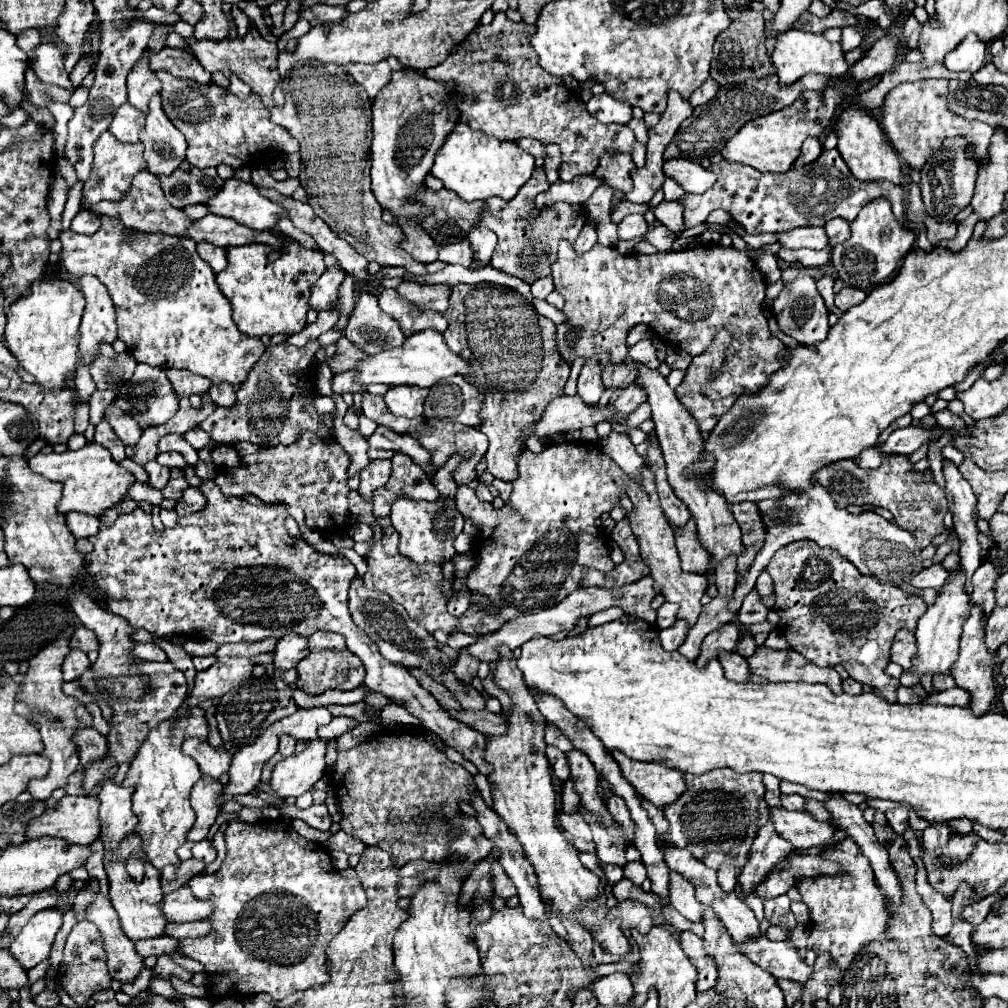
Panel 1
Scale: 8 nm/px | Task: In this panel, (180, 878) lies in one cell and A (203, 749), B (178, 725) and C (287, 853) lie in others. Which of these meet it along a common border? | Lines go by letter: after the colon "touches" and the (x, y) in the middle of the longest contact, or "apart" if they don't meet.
A: apart
B: touches (172, 865)
C: touches (194, 876)

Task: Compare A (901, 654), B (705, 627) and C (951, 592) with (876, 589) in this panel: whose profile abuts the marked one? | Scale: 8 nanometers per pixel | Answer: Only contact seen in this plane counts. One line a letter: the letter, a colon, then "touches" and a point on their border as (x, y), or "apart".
A: touches (893, 639)
B: touches (839, 554)
C: touches (920, 617)

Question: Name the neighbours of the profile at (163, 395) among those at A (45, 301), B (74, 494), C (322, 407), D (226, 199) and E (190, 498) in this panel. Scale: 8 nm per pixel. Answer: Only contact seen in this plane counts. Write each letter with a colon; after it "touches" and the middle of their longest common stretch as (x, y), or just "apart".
A: apart
B: apart
C: apart
D: apart
E: apart

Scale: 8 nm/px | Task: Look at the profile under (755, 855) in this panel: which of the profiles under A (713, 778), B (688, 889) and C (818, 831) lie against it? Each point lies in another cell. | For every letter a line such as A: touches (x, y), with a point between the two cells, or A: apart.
A: touches (749, 850)
B: apart
C: touches (780, 836)

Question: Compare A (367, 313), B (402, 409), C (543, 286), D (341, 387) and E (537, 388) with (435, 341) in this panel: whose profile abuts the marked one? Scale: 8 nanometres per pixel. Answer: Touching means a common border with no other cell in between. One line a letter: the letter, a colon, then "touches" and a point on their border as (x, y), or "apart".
A: touches (389, 349)
B: touches (410, 385)
C: apart
D: touches (356, 380)
E: touches (459, 354)

